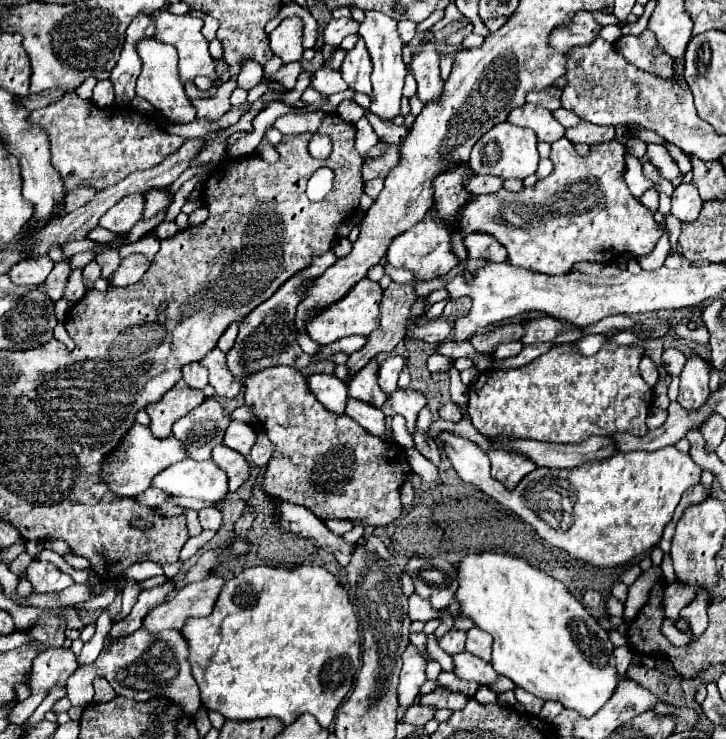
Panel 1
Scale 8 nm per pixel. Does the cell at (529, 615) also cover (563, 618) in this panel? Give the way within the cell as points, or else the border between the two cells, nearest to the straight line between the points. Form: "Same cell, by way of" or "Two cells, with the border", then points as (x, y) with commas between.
Same cell, by way of (546, 613)

